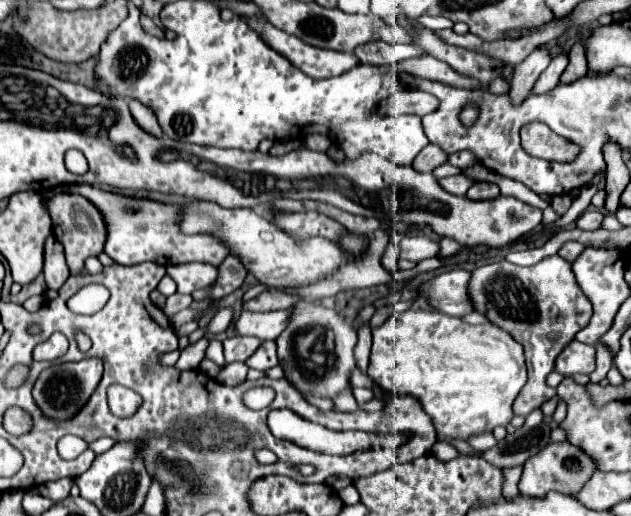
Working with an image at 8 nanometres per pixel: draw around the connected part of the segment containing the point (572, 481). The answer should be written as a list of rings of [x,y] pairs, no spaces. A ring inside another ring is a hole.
[[[549,442],[543,450],[539,450],[527,464],[523,464],[523,474],[519,480],[519,492],[525,496],[545,496],[547,492],[555,490],[561,494],[573,496],[583,488],[583,484],[591,478],[595,472],[595,464],[589,456],[585,456],[579,448],[575,448],[569,442]]]

